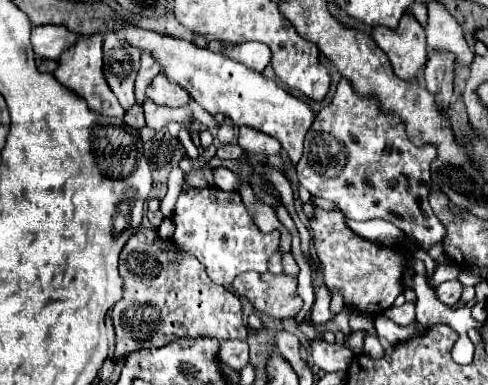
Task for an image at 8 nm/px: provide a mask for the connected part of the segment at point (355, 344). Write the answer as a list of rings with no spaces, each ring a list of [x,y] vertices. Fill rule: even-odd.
[[[359,330],[359,332],[353,332],[351,336],[349,336],[349,340],[347,340],[347,348],[351,348],[355,354],[359,354],[361,352],[361,346],[363,346],[363,340],[365,340],[365,336],[367,336],[367,332],[365,330]]]

